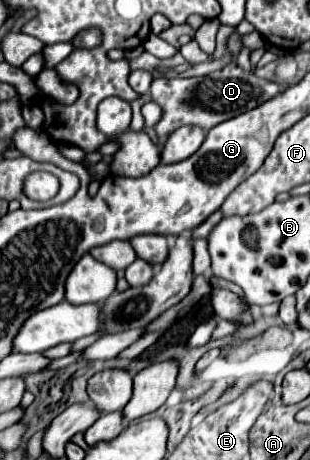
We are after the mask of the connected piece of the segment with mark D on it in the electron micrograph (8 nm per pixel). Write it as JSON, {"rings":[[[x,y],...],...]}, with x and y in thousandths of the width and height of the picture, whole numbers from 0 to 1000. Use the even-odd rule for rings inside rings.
{"rings":[[[739,137],[719,154],[681,159],[668,167],[500,172],[487,180],[487,215],[526,237],[526,250],[494,280],[506,298],[539,298],[584,272],[629,272],[655,285],[674,285],[681,276],[887,211],[900,198],[906,189],[894,180],[835,172],[816,159],[790,159],[777,146],[765,146],[765,137]]]}

